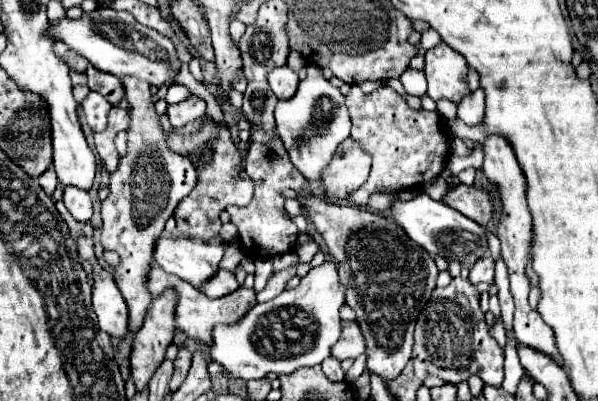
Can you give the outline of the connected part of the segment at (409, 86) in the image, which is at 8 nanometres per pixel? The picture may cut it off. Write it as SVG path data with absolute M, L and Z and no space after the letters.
M408 69L408 73L404 73L404 77L400 77L400 81L402 81L408 95L412 95L412 97L424 97L426 95L426 77L422 71Z

